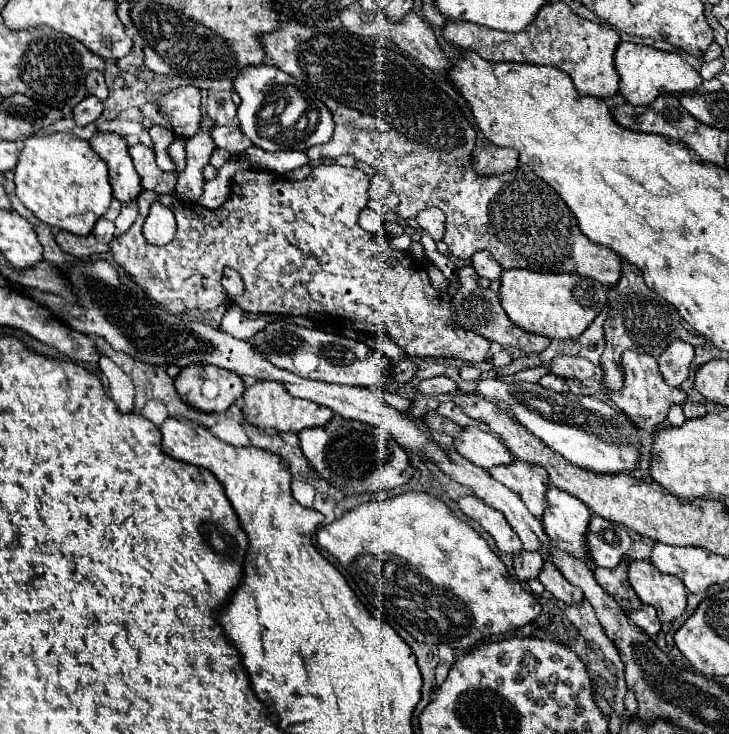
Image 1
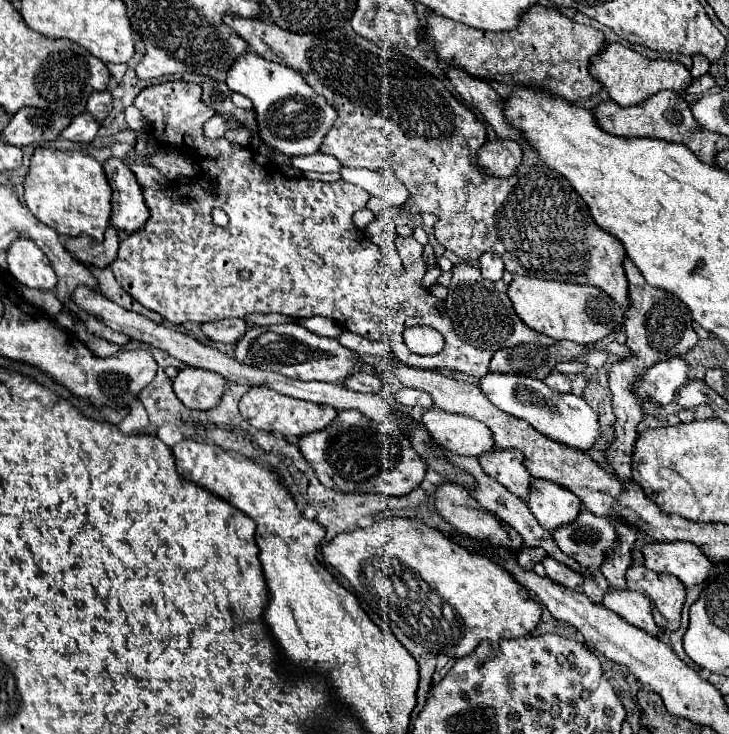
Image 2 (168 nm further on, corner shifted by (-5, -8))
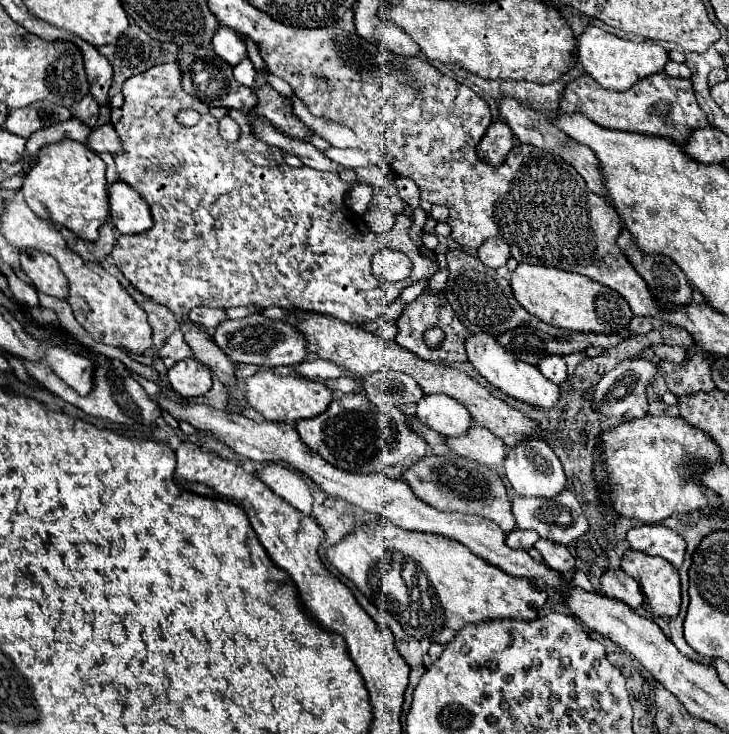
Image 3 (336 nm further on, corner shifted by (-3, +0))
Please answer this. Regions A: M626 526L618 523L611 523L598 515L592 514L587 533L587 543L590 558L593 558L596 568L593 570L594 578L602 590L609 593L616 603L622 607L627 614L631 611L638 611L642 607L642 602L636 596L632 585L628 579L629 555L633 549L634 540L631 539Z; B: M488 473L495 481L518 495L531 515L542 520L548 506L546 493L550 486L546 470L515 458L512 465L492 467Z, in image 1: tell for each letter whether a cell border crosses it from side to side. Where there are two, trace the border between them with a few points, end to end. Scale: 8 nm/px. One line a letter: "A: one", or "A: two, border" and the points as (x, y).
A: two, border (629, 559), (624, 559), (614, 568), (596, 566)
B: one

